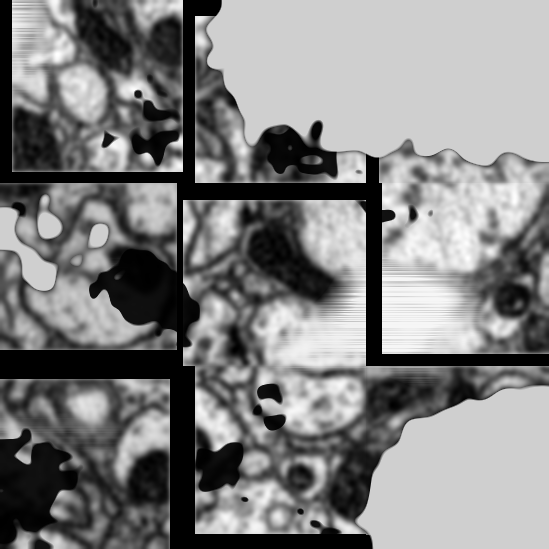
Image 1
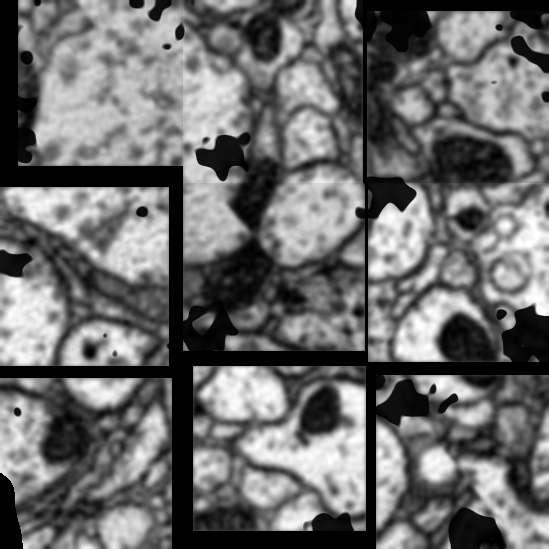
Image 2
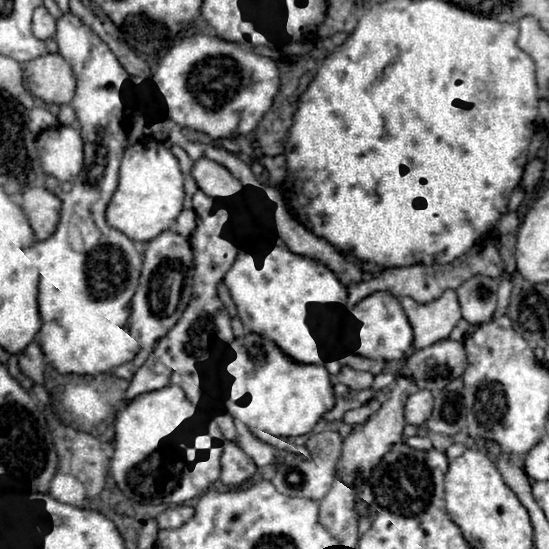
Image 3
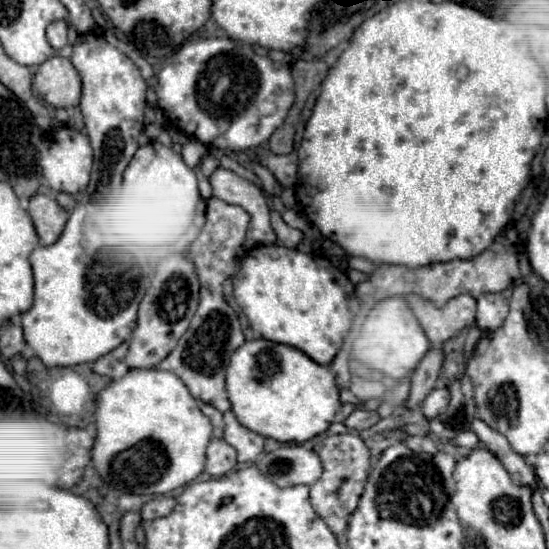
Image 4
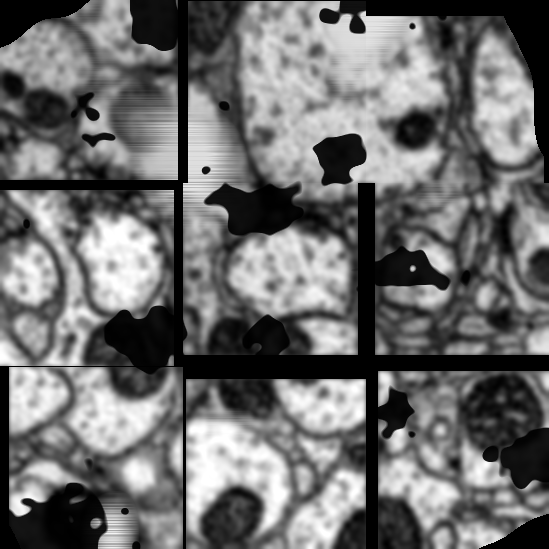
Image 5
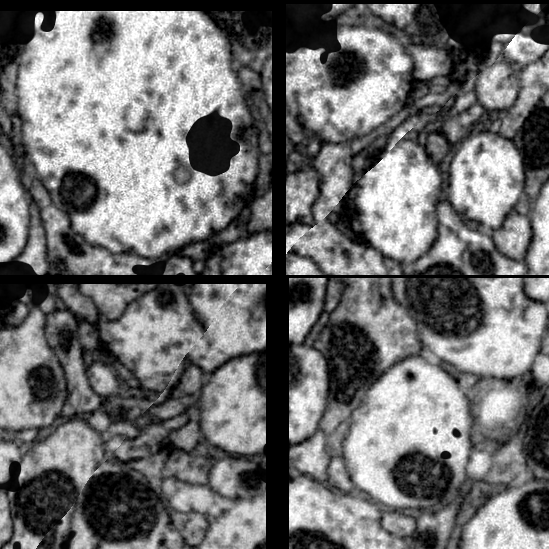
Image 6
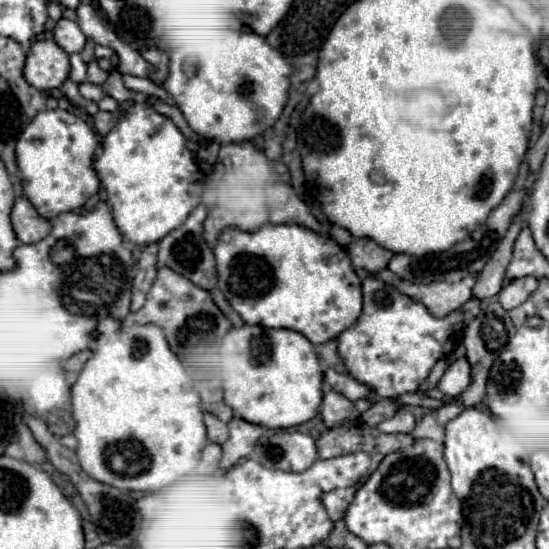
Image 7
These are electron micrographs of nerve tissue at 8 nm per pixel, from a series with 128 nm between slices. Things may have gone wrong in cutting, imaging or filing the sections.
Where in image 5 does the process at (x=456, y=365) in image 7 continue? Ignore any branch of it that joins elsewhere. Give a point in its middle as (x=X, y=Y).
(x=488, y=293)

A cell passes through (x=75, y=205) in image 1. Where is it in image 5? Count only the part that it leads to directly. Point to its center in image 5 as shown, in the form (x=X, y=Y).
(x=31, y=328)

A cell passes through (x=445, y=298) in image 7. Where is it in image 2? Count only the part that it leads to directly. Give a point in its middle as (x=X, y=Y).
(x=305, y=83)

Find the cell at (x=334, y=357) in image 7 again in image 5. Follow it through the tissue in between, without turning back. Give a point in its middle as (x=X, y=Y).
(x=395, y=314)

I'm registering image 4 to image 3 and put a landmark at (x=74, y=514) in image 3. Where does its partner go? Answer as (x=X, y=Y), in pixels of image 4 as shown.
(x=63, y=505)

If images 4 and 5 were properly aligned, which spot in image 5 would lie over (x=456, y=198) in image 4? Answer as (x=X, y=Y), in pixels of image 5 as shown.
(x=399, y=142)

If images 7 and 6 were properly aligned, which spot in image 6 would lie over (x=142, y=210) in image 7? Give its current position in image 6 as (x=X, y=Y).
(x=405, y=226)

